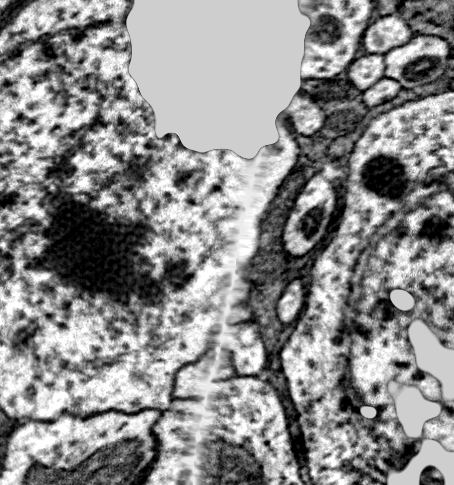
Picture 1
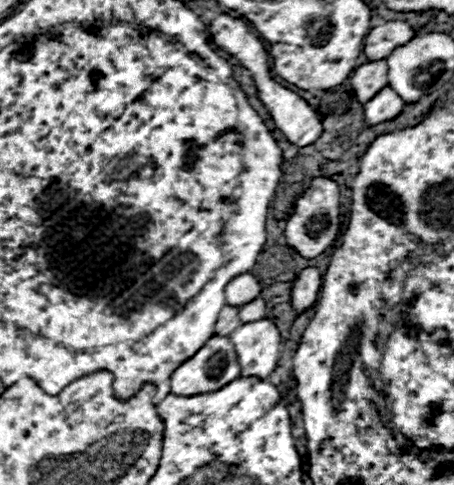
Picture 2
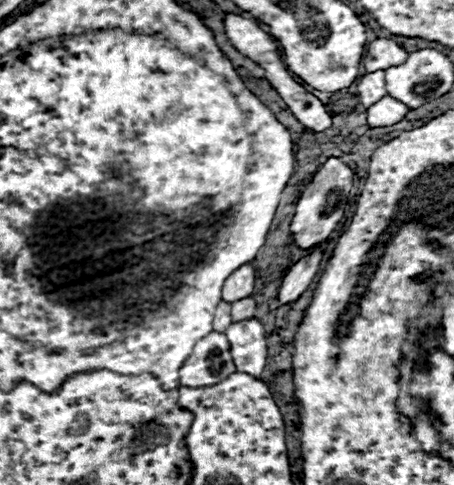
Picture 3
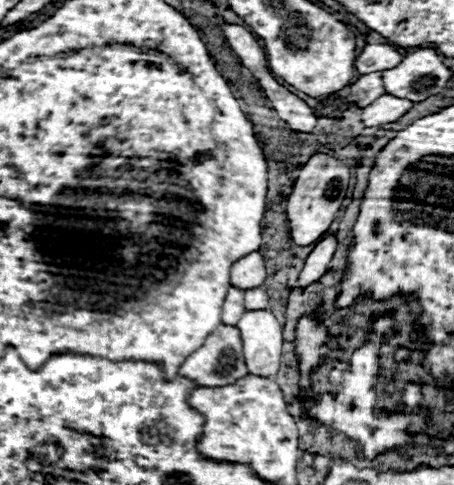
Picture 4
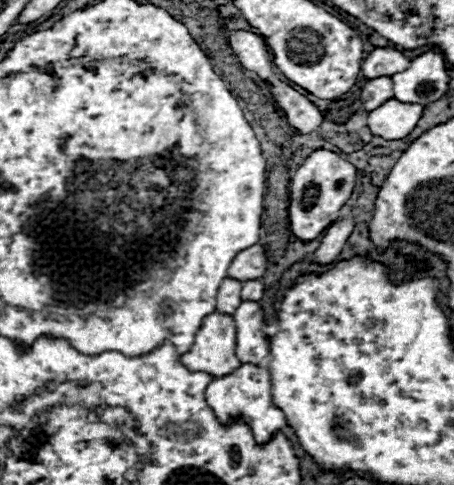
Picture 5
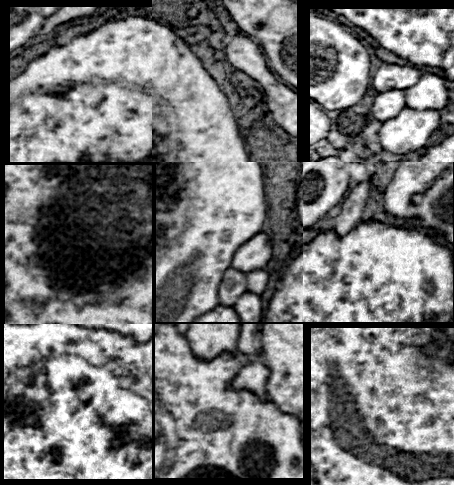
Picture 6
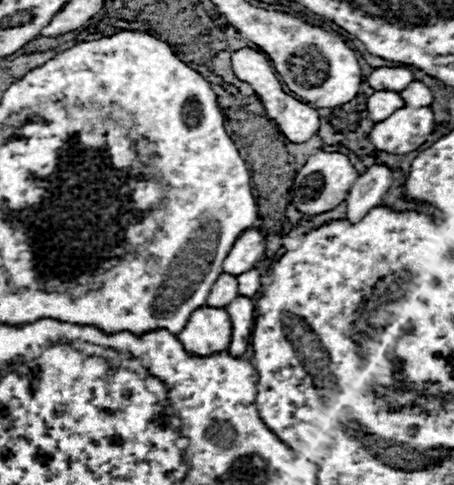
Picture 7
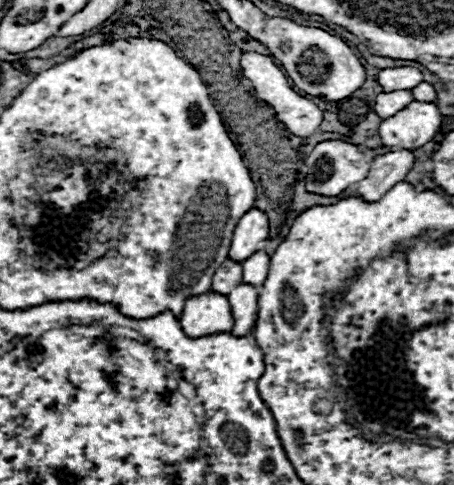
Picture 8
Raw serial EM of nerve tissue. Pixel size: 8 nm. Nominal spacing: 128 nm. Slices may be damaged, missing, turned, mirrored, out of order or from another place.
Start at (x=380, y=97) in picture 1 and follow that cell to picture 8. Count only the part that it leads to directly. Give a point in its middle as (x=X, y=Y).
(x=417, y=125)

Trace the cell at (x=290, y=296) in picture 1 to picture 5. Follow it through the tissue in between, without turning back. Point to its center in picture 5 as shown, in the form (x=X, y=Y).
(x=337, y=235)

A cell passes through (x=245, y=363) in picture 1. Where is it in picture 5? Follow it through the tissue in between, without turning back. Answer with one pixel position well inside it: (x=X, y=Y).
(x=252, y=345)

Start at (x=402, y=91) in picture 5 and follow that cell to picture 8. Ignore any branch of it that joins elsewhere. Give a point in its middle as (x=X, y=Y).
(x=424, y=93)

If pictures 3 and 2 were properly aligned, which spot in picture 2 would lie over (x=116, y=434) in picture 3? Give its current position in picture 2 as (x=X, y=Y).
(x=108, y=432)

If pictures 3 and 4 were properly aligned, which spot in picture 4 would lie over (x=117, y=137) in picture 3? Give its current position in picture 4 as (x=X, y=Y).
(x=109, y=134)

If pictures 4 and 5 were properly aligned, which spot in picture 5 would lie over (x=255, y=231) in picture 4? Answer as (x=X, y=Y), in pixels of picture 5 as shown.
(x=256, y=230)

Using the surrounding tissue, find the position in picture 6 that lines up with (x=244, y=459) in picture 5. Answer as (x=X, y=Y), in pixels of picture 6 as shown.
(x=247, y=452)

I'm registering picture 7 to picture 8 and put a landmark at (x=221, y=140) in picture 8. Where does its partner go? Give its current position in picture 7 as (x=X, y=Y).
(x=217, y=146)

